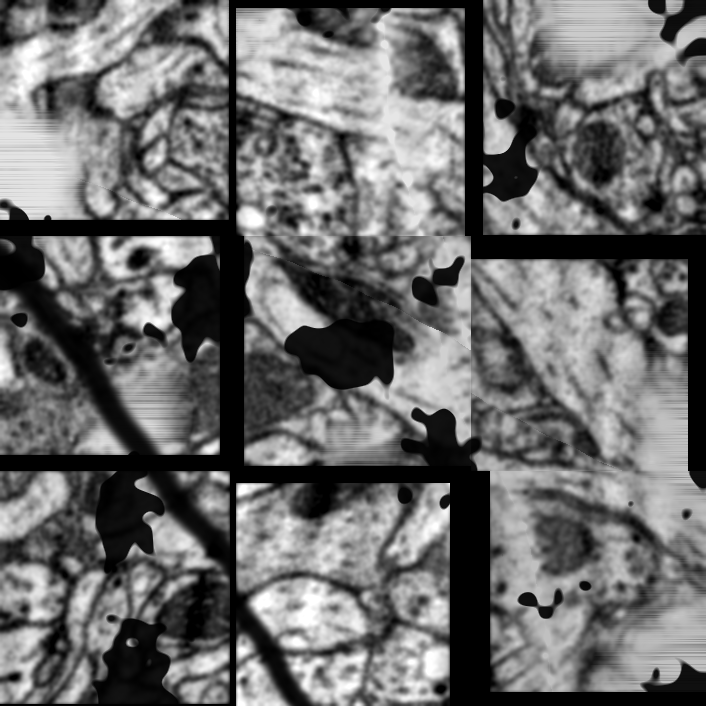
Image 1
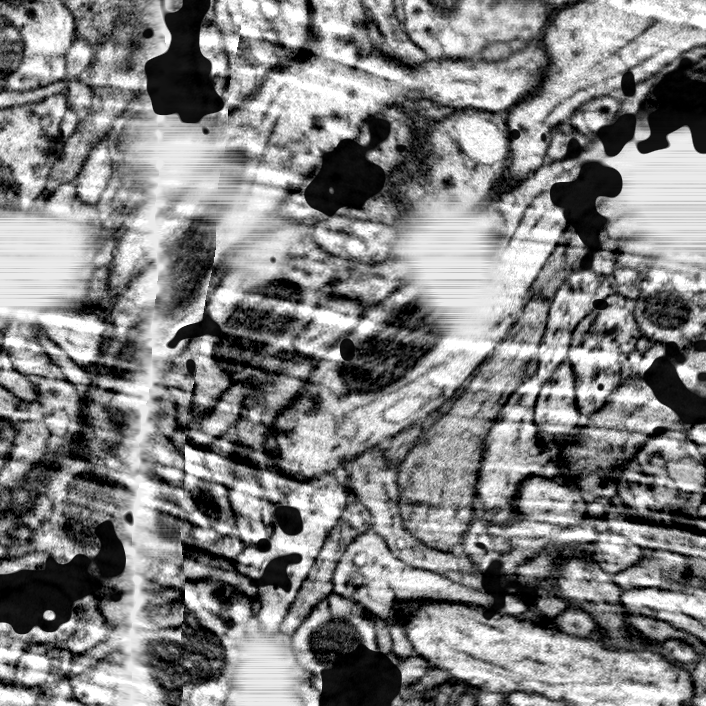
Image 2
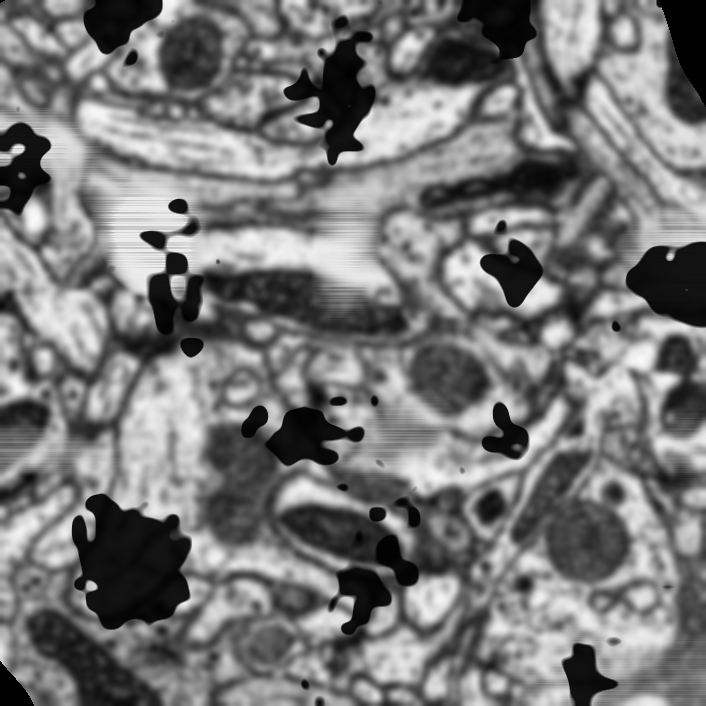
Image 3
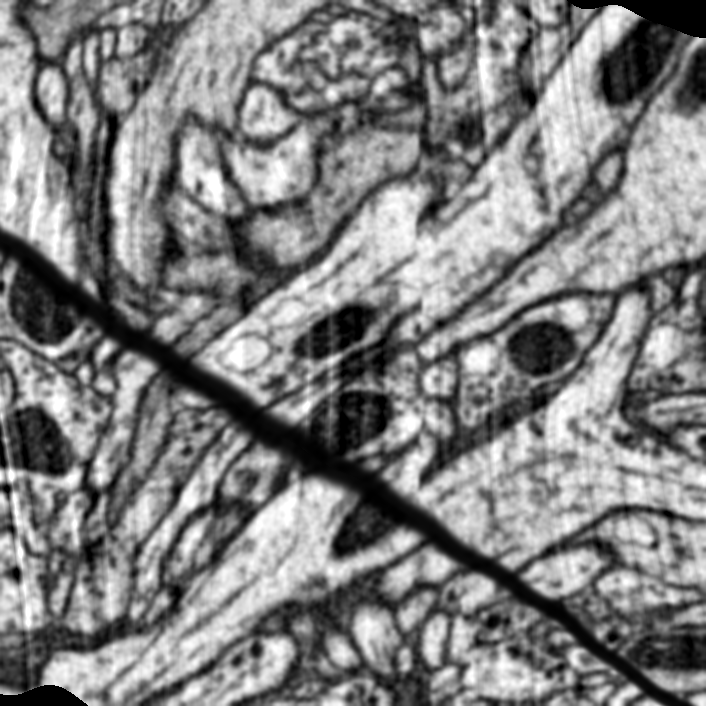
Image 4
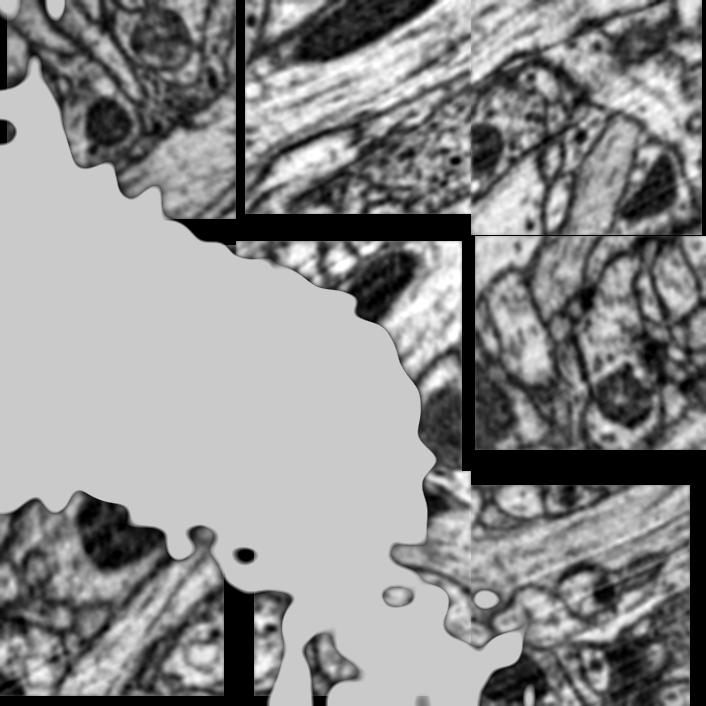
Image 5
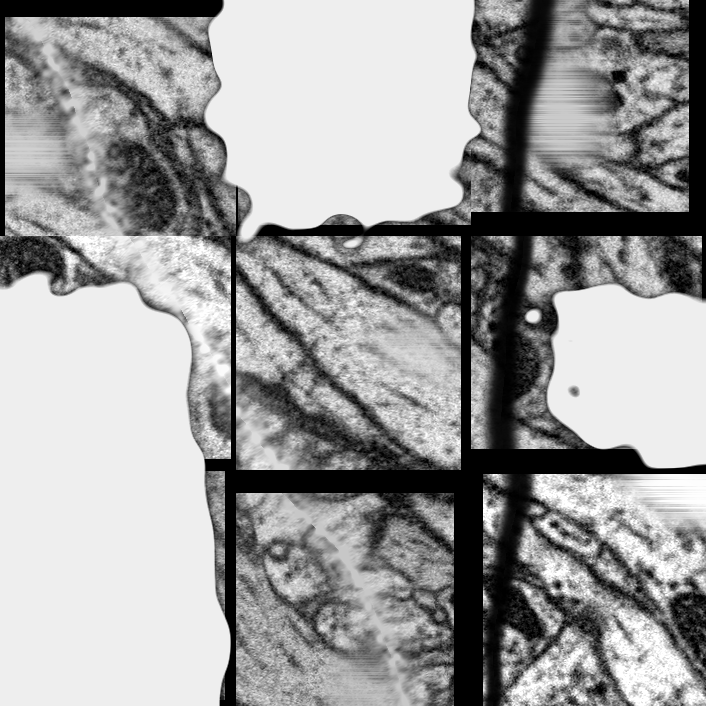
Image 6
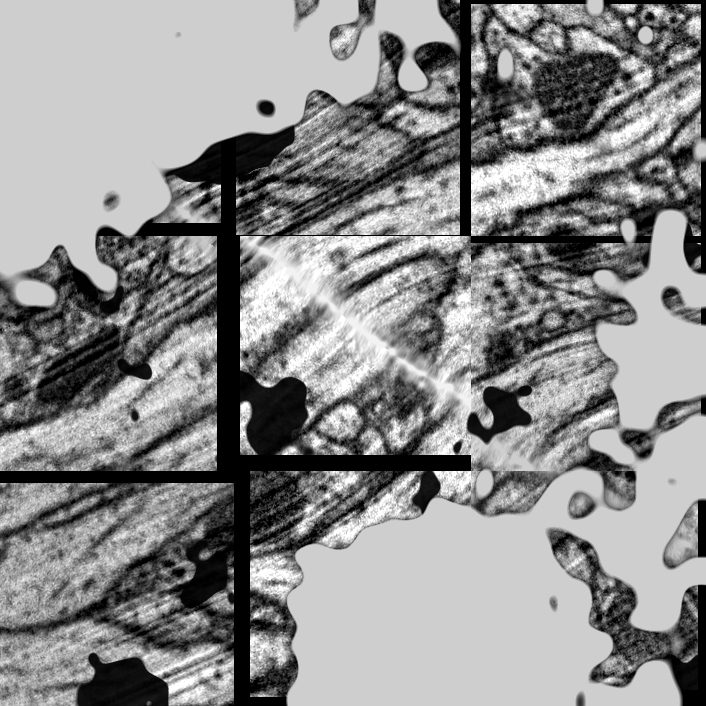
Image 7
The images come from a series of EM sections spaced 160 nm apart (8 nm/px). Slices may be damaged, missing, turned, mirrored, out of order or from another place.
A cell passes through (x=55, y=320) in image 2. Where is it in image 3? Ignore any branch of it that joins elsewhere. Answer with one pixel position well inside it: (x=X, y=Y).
(x=429, y=594)

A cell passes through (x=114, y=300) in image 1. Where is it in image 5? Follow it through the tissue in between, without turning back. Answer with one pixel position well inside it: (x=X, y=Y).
(x=527, y=347)

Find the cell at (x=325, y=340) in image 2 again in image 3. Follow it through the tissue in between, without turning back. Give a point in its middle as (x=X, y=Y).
(x=340, y=364)

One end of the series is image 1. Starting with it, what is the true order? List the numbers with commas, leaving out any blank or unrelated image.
1, 5, 6, 7, 4, 2, 3

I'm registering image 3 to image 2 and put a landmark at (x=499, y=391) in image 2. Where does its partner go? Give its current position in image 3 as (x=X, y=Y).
(x=319, y=183)

